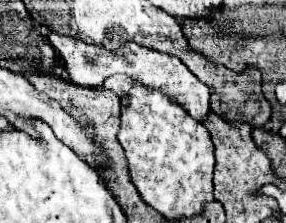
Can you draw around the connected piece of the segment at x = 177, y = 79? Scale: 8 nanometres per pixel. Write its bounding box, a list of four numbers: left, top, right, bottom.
[47,32,211,122]

